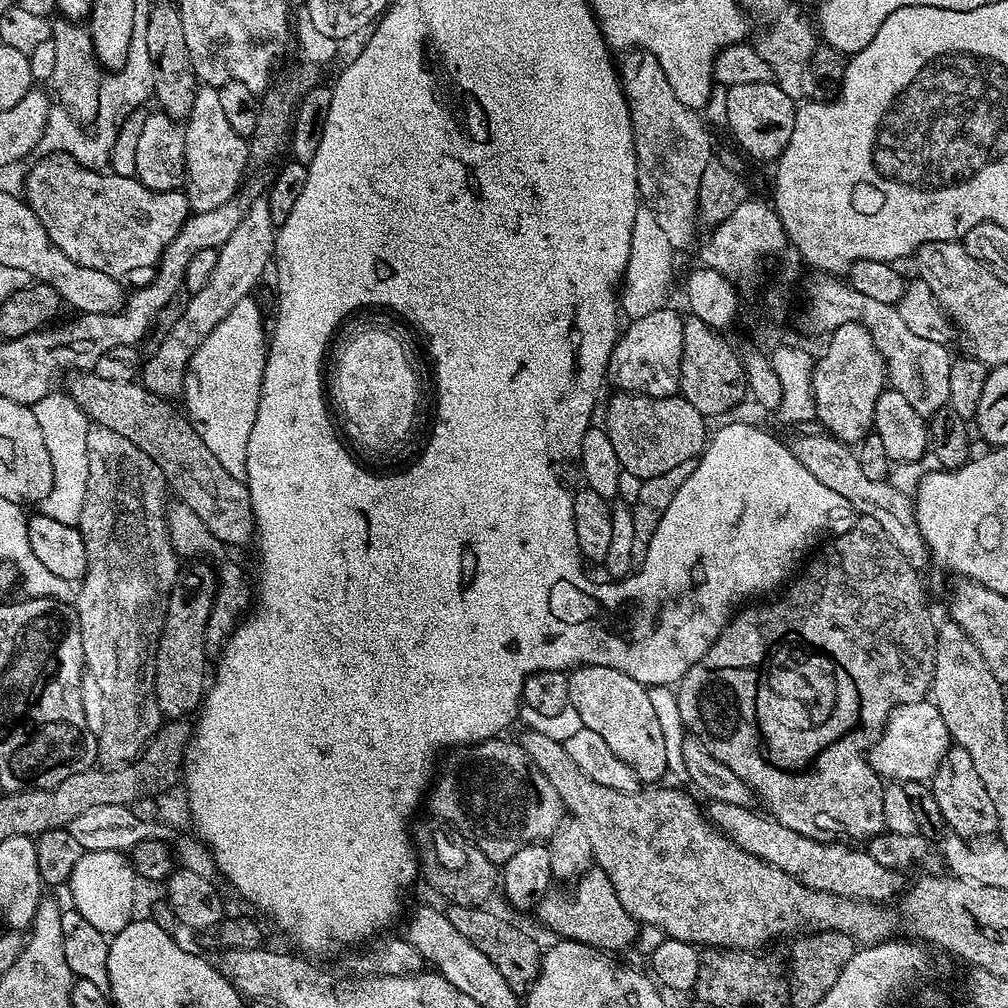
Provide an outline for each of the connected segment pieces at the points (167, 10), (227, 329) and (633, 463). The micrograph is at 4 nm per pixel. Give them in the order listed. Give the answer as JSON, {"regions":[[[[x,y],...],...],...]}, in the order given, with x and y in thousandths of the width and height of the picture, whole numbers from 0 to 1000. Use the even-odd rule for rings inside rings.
{"regions":[[[[174,3],[153,7],[143,35],[146,59],[151,59],[151,63],[155,66],[151,71],[151,87],[155,90],[156,101],[159,102],[156,103],[158,110],[173,120],[186,120],[194,104],[196,76],[190,64],[188,46],[185,46],[185,30],[181,30],[178,7]]],[[[243,296],[206,329],[188,355],[187,370],[183,372],[181,398],[187,404],[187,416],[200,438],[204,438],[208,450],[220,458],[224,470],[237,476],[244,473],[244,442],[256,411],[263,356],[262,322],[256,317],[254,321],[254,302],[250,296]]],[[[613,389],[603,401],[602,431],[611,440],[618,465],[640,476],[659,472],[667,465],[678,463],[681,456],[693,453],[701,441],[701,416],[678,392]]]]}

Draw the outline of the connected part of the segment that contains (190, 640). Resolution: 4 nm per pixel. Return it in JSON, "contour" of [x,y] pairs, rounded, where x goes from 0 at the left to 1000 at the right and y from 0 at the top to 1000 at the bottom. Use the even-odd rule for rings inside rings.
{"contour":[[[187,558],[176,566],[175,580],[167,590],[167,600],[163,606],[163,620],[159,626],[159,636],[155,639],[155,699],[159,702],[160,711],[171,716],[179,716],[189,711],[197,703],[204,689],[204,671],[202,675],[202,651],[200,636],[206,620],[206,610],[210,604],[210,596],[214,594],[216,571],[206,558]]]}

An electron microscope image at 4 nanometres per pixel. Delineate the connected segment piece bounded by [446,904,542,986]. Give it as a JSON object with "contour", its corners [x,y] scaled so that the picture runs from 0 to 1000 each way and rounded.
{"contour":[[[452,897],[448,899],[448,902],[443,902],[442,908],[446,919],[450,919],[450,923],[454,927],[458,927],[458,931],[462,931],[467,937],[474,938],[474,942],[478,942],[478,946],[482,946],[482,950],[486,950],[486,954],[490,954],[490,958],[494,958],[494,964],[498,966],[498,970],[502,970],[504,976],[509,978],[527,977],[536,962],[538,940],[532,938],[530,930],[523,929],[518,922],[503,917],[498,910],[491,909],[488,905],[480,904],[482,903],[479,900]]]}

